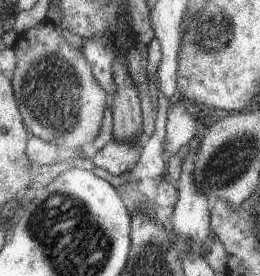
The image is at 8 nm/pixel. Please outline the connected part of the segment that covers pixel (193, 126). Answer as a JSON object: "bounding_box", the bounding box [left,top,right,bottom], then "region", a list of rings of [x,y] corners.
{"bounding_box":[164,99,201,155],"region":[[[174,99],[168,110],[166,138],[164,140],[164,155],[177,155],[184,145],[190,144],[201,127],[199,120],[189,113],[189,107],[179,99]]]}

